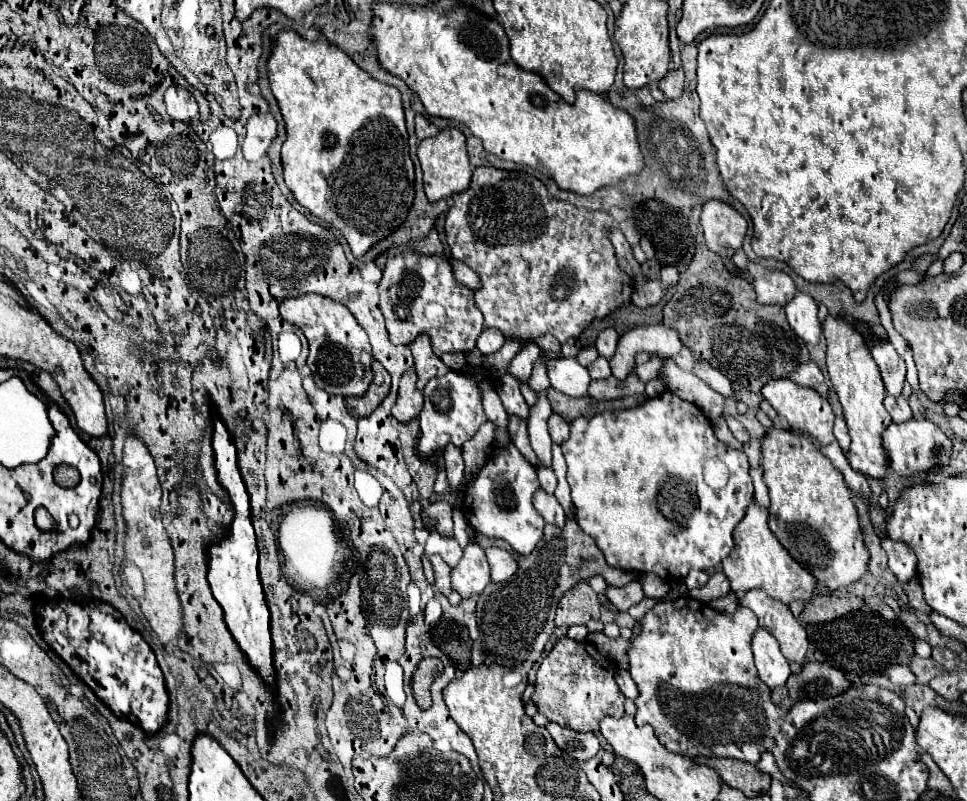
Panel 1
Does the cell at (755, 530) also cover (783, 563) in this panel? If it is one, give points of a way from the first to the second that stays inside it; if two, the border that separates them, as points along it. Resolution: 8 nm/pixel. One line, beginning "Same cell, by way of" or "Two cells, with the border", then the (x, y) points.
Same cell, by way of (763, 549)

